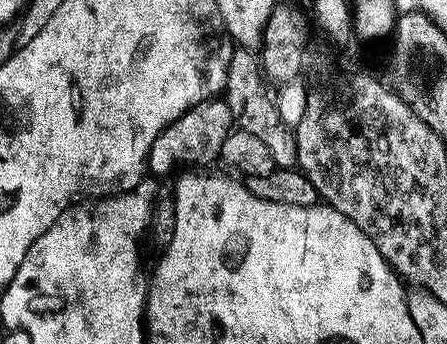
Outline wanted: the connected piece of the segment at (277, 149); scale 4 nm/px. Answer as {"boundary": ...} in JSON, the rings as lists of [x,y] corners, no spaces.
{"boundary":[[[236,48],[229,62],[228,80],[225,83],[223,97],[231,109],[236,128],[246,135],[253,136],[266,145],[272,154],[273,164],[279,169],[292,168],[297,162],[297,142],[294,132],[279,123],[281,114],[274,100],[265,95],[263,75],[258,56],[248,48]]]}

